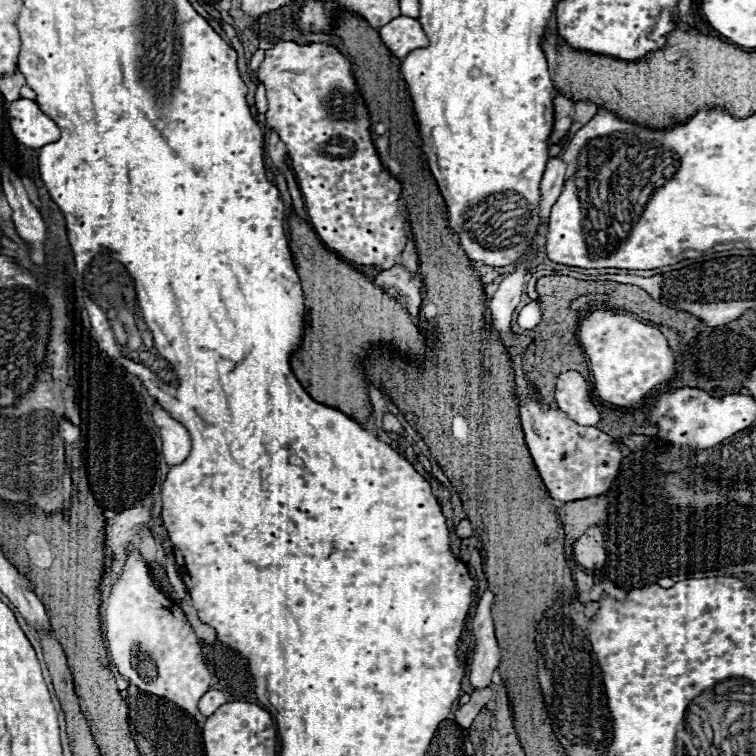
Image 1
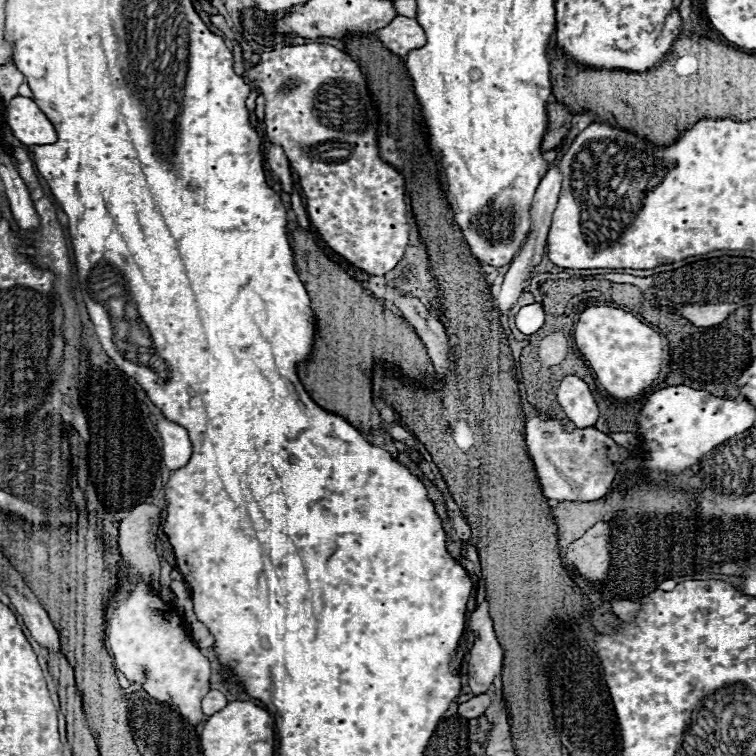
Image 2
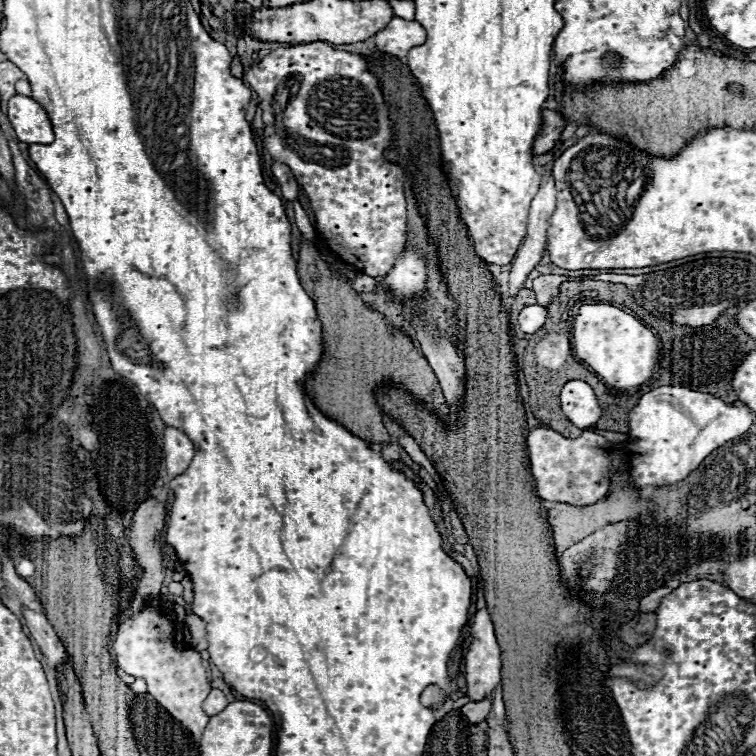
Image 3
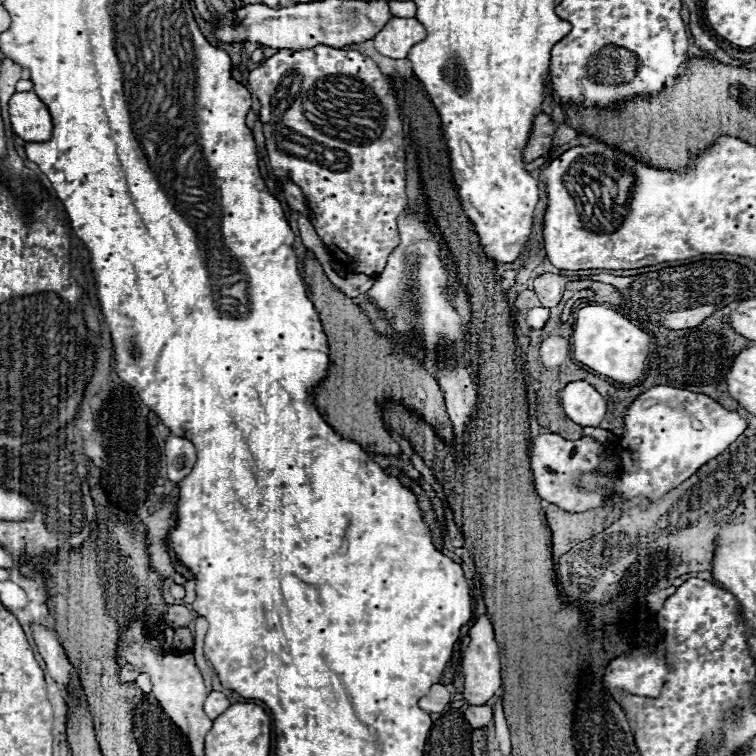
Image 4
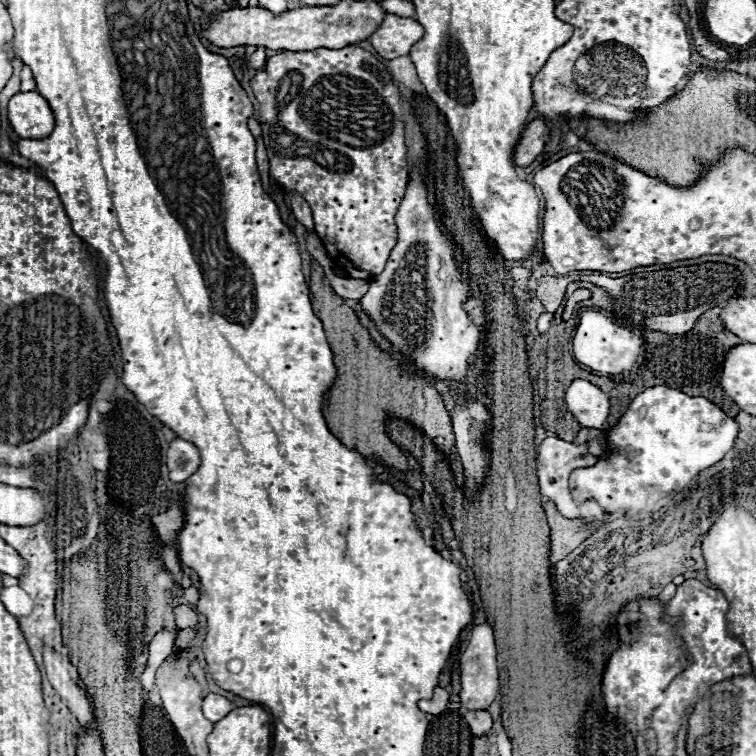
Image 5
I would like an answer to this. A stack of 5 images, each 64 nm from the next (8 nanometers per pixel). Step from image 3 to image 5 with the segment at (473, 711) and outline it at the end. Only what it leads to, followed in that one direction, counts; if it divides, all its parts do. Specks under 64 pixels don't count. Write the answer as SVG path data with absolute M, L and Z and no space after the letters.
M474 710L474 712L466 712L464 714L472 736L486 736L492 728L492 716L488 714L488 710Z

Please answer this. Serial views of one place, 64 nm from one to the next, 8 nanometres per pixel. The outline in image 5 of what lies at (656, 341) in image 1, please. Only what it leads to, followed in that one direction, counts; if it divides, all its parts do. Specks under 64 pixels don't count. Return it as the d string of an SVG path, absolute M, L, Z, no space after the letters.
M584 310L580 314L576 336L574 336L574 356L578 362L590 366L592 370L606 372L610 376L632 376L636 364L644 354L644 338L634 334L630 328L616 324L616 320L602 310Z

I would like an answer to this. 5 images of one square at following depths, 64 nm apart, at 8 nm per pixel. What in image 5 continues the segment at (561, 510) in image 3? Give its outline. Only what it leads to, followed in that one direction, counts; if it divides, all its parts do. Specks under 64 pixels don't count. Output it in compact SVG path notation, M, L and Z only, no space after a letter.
M546 502L546 516L550 524L550 564L554 566L560 558L566 558L580 542L592 534L592 526L582 520L564 518L554 502Z

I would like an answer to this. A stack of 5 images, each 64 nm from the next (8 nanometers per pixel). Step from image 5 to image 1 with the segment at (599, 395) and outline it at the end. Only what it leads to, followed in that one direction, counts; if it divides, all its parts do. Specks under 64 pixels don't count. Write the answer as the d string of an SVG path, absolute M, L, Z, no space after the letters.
M574 370L562 372L556 384L556 398L560 410L580 426L596 426L600 414L592 402L590 384Z

